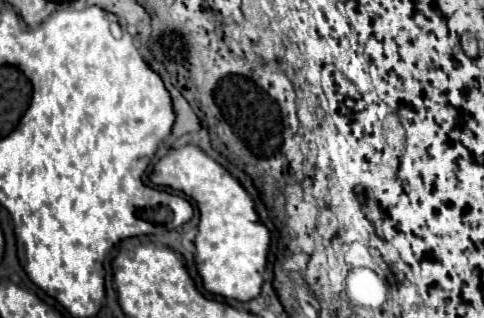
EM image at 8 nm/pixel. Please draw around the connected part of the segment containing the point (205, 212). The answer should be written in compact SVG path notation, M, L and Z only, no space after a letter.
M197 146L171 150L155 164L149 180L157 186L169 186L183 192L197 202L201 216L195 236L195 268L201 276L203 288L211 294L239 302L249 302L259 296L271 234L259 222L253 200L245 188Z

